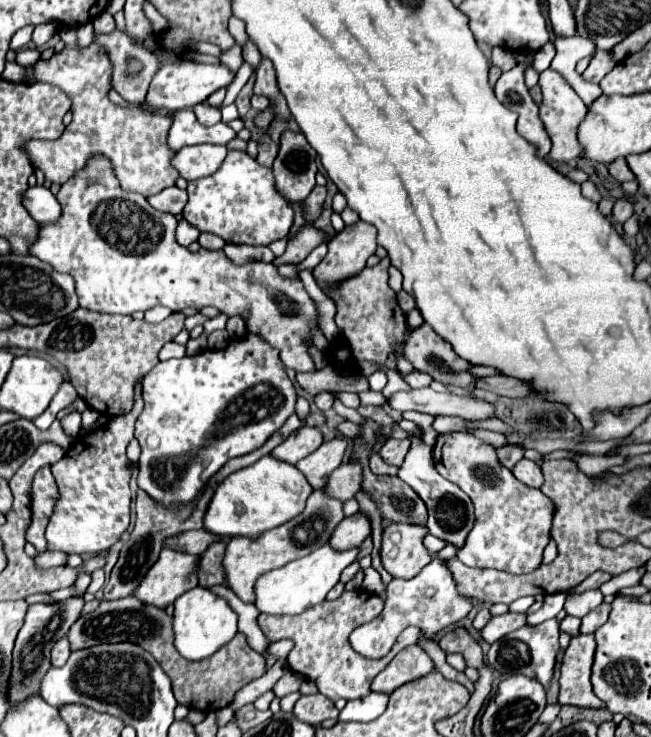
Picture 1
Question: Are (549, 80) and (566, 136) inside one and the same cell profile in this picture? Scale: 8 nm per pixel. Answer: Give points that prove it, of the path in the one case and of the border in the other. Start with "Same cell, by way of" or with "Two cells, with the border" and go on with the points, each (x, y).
Same cell, by way of (563, 95)

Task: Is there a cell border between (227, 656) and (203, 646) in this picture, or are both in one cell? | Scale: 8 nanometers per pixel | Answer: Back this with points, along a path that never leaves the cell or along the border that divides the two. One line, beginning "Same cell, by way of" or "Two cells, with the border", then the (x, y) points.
Two cells, with the border (172, 616), (175, 648), (187, 660), (199, 661), (210, 658), (217, 650), (226, 646), (238, 633)

